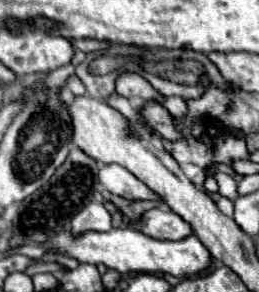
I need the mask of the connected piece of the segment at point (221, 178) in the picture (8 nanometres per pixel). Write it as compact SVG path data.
M214 172L214 178L218 180L220 186L220 196L228 198L228 200L236 200L238 198L238 190L236 190L236 180L230 178L224 172Z

